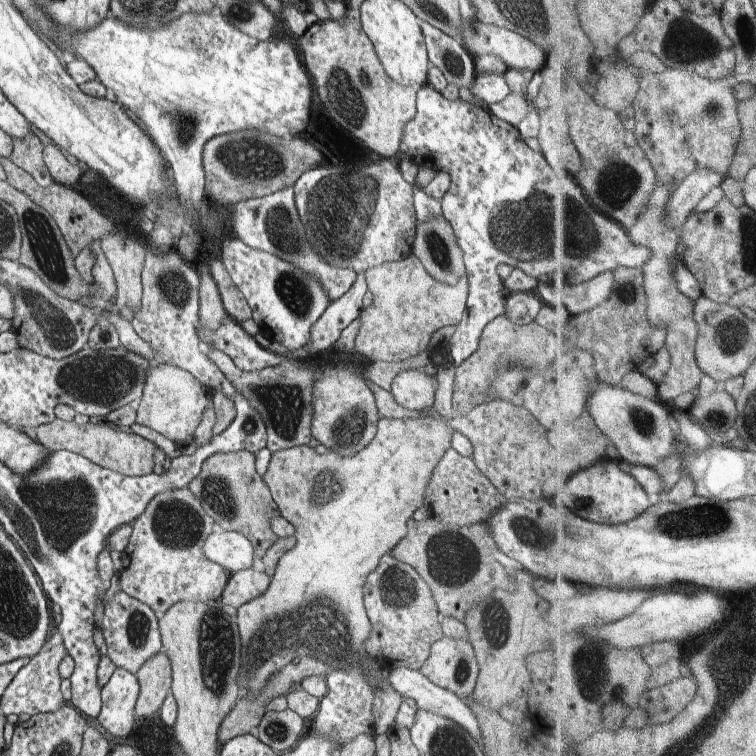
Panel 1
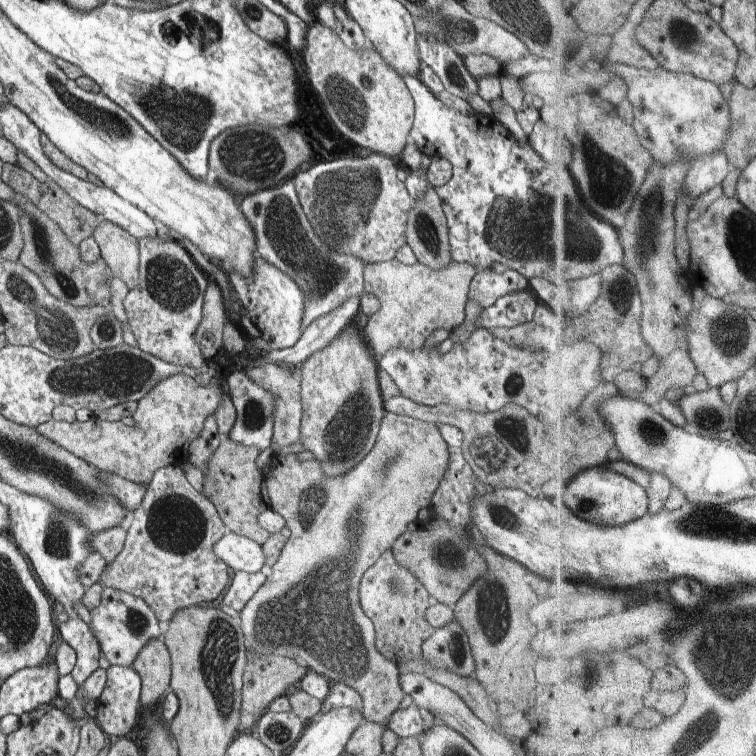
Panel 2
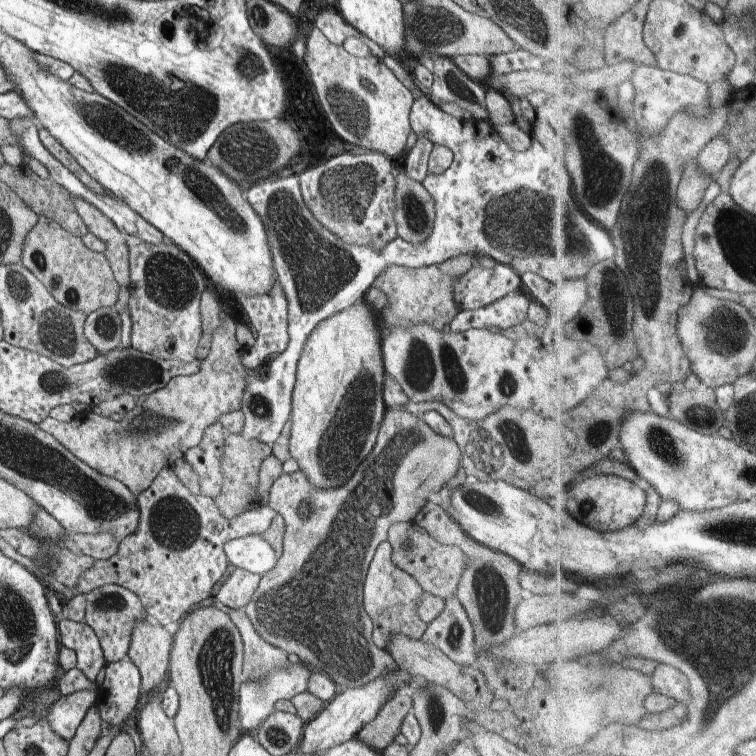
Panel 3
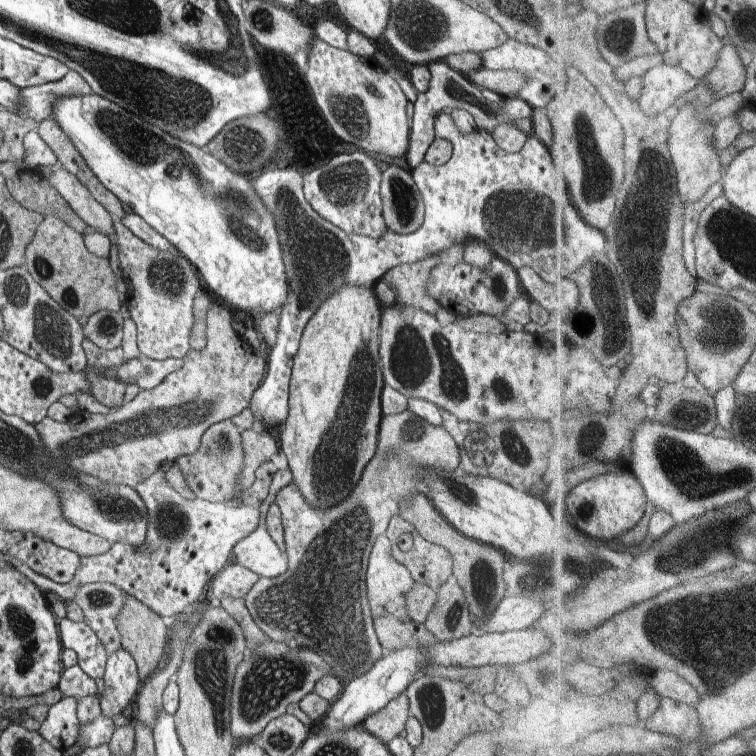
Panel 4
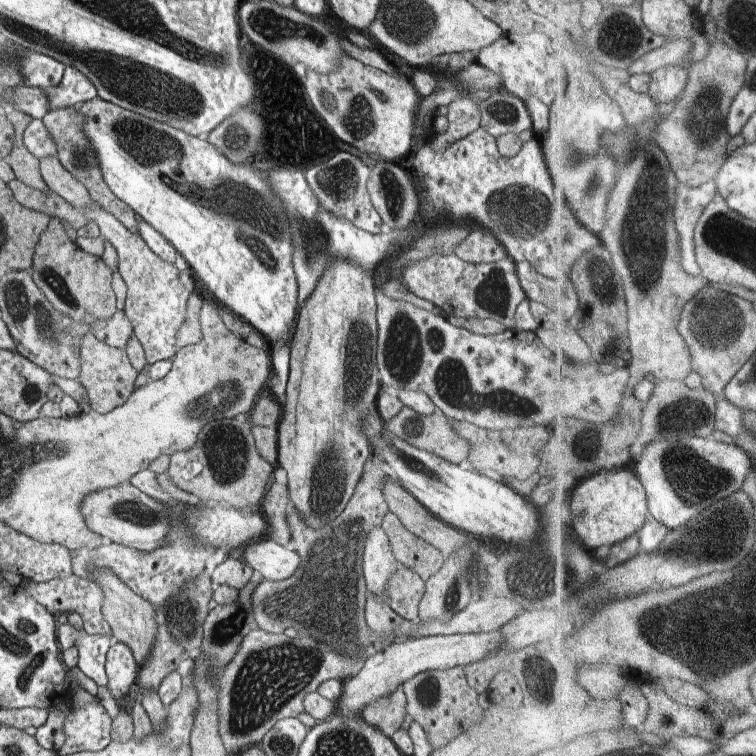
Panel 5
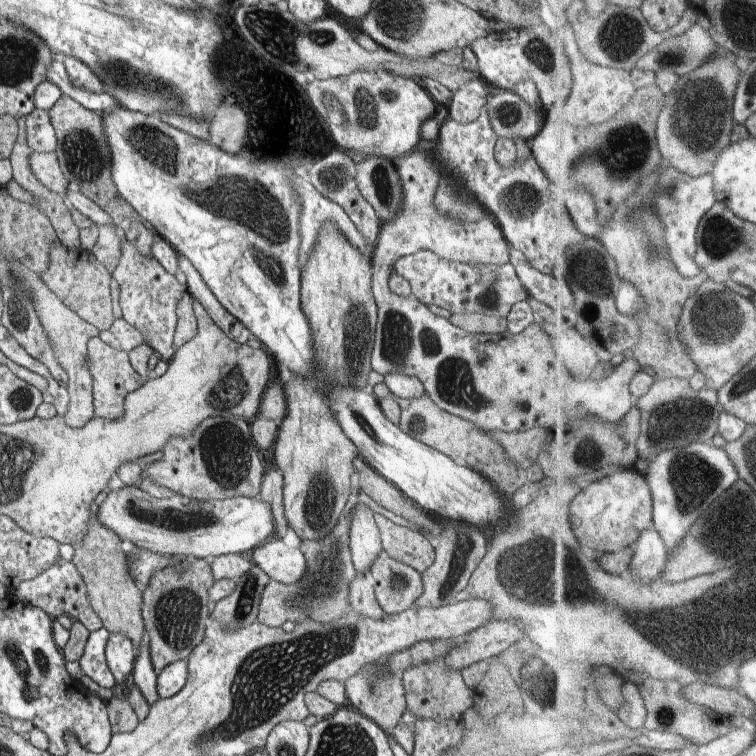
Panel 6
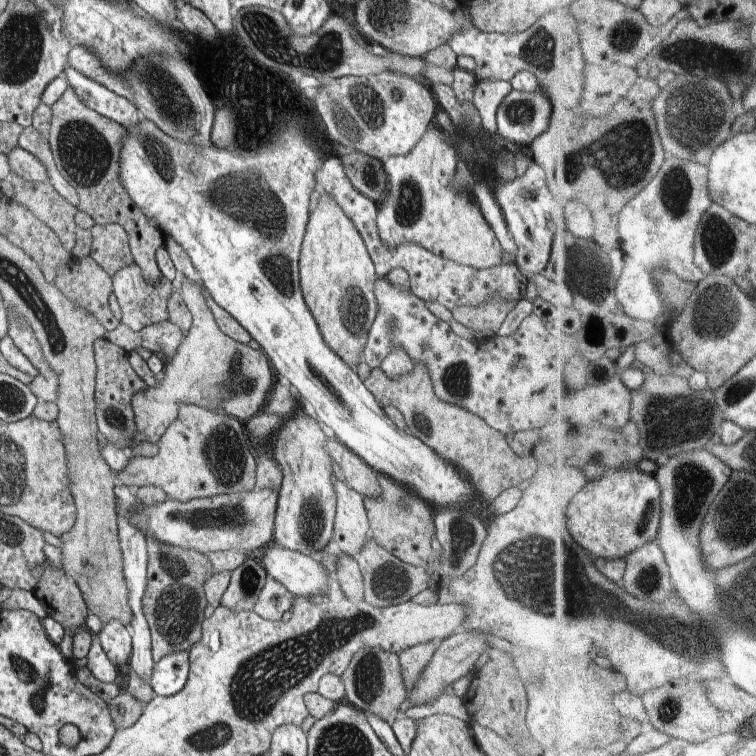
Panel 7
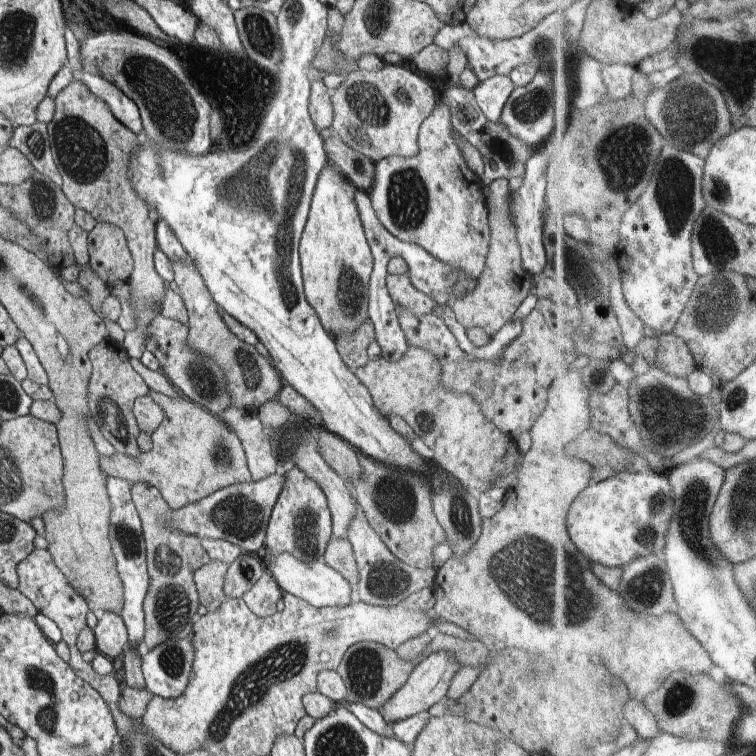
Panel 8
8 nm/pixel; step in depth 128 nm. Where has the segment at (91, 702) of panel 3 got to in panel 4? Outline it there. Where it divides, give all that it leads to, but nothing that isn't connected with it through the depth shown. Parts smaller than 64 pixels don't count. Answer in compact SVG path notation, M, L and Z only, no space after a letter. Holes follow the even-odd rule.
M63 696L60 702L49 706L46 720L38 730L48 744L52 744L62 752L75 745L78 740L80 724L77 706L76 698Z

